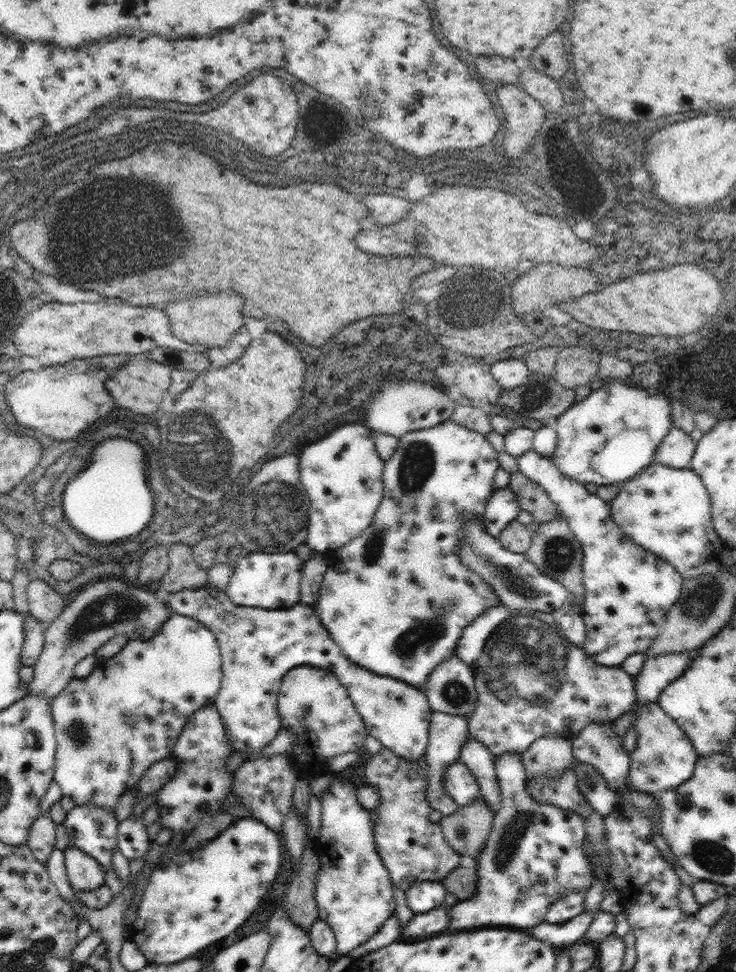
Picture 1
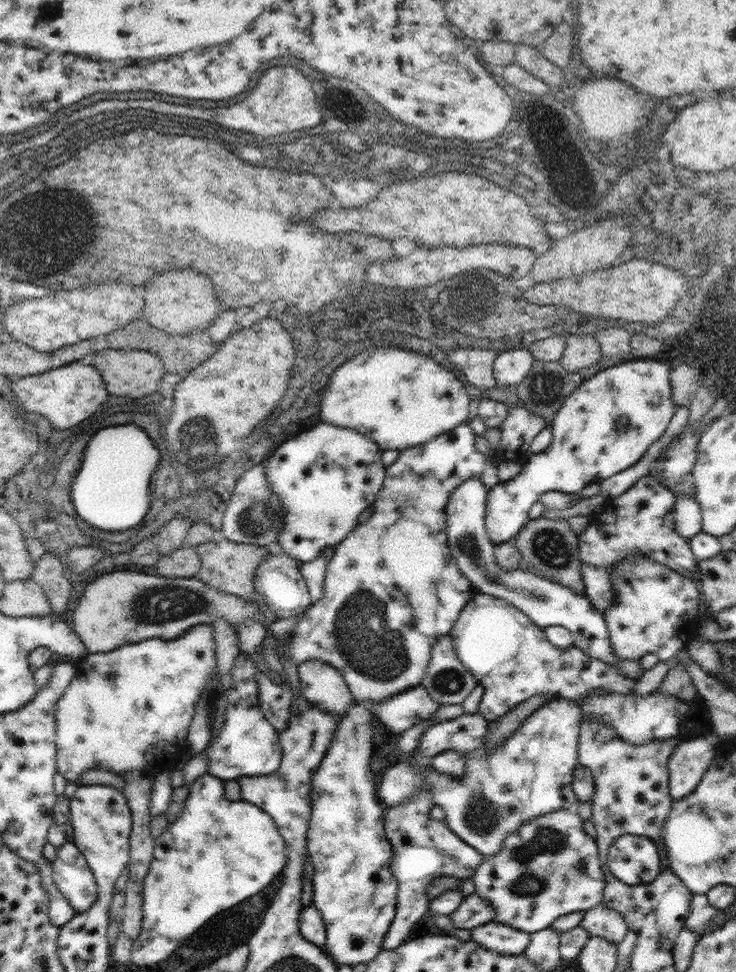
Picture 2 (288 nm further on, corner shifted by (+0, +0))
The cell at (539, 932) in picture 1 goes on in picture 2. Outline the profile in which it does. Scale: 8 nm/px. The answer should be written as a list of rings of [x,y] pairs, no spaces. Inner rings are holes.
[[[491,920],[483,926],[473,928],[471,940],[479,942],[487,950],[515,956],[515,954],[523,954],[527,950],[527,946],[531,942],[531,934],[511,928],[511,926],[505,926],[505,924],[497,924]]]

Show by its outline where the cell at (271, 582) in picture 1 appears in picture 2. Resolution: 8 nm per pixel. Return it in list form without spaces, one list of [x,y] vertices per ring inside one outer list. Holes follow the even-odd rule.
[[[277,550],[275,556],[269,554],[265,560],[261,560],[261,564],[253,572],[253,588],[255,588],[255,594],[263,596],[265,604],[277,616],[277,620],[297,616],[299,612],[307,610],[311,606],[307,586],[301,576],[301,570],[299,570],[299,560],[295,560],[293,556],[289,556],[283,550]]]

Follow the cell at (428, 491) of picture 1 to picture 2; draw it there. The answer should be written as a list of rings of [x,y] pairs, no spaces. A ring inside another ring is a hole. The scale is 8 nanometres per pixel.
[[[463,422],[425,444],[399,452],[397,460],[385,468],[383,486],[373,502],[373,514],[335,546],[325,568],[323,596],[307,608],[307,614],[295,624],[287,638],[287,652],[295,664],[323,660],[335,666],[353,700],[361,706],[421,686],[433,644],[451,632],[463,606],[473,600],[477,592],[451,560],[445,532],[445,506],[459,484],[477,478],[491,490],[501,482],[489,456],[477,450],[477,440],[471,426]]]

